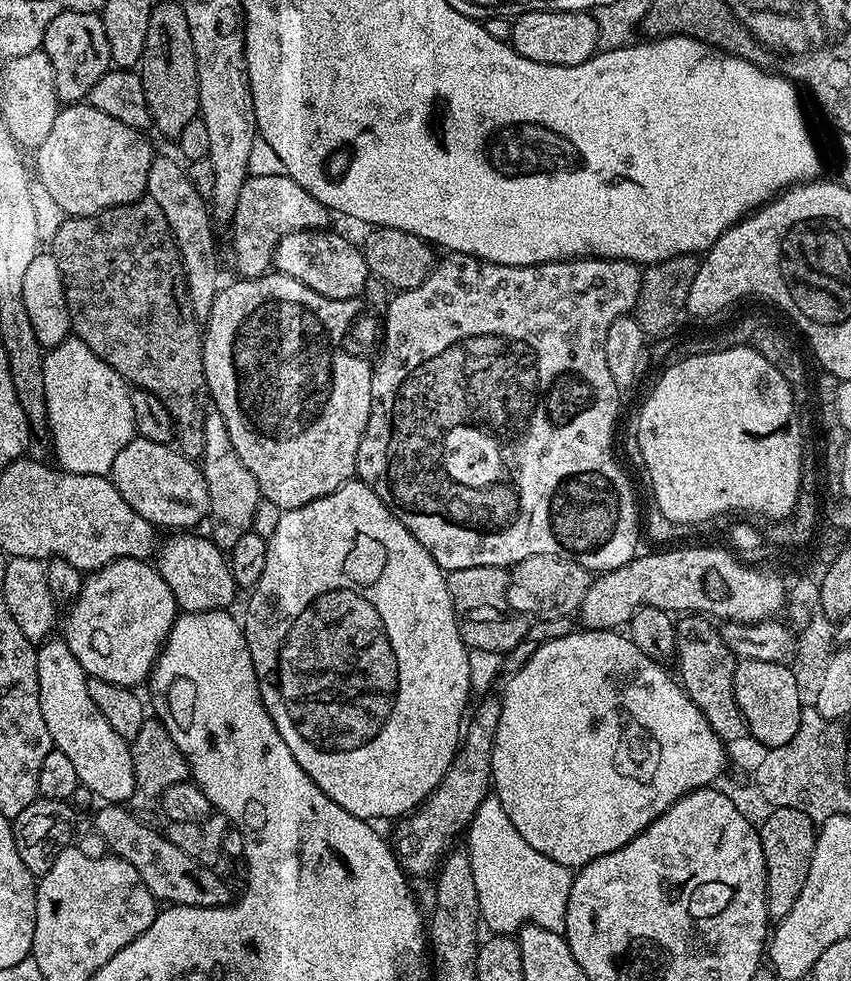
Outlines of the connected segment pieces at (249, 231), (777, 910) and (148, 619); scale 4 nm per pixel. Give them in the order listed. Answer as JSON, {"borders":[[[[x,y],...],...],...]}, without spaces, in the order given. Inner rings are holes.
{"borders":[[[[286,174],[282,176],[249,175],[248,181],[238,194],[238,204],[230,221],[232,228],[232,260],[241,277],[251,278],[263,276],[273,267],[278,242],[291,232],[306,232],[309,230],[324,230],[329,227],[330,210],[322,202],[318,202],[298,182],[291,180]]],[[[773,807],[764,821],[759,821],[758,831],[762,842],[762,854],[766,862],[766,898],[768,914],[773,921],[779,922],[790,914],[806,878],[810,874],[810,858],[814,858],[814,846],[818,825],[801,810]]],[[[122,558],[89,572],[83,577],[83,588],[70,604],[68,621],[64,624],[62,638],[70,646],[70,654],[78,658],[82,670],[93,680],[114,682],[123,688],[135,689],[136,684],[143,685],[152,675],[156,657],[164,646],[164,640],[170,634],[176,621],[178,609],[166,578],[148,560]]]]}

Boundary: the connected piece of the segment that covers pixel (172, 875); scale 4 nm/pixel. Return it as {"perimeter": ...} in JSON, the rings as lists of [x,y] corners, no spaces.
{"perimeter":[[[105,803],[97,810],[92,824],[97,834],[108,843],[107,851],[130,862],[130,866],[138,870],[138,878],[142,878],[146,890],[150,890],[157,901],[168,906],[181,904],[191,908],[217,908],[233,899],[234,892],[228,889],[227,882],[216,873],[215,867],[199,864],[190,858],[190,854],[178,850],[178,846],[174,846],[163,831],[155,832],[139,824],[126,809],[118,804]]]}

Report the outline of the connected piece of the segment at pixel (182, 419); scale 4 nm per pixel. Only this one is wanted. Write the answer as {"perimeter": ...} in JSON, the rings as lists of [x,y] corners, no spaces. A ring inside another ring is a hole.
{"perimeter":[[[141,198],[129,204],[108,208],[104,212],[99,212],[97,216],[65,218],[62,226],[58,226],[58,230],[50,242],[50,253],[57,260],[58,269],[61,270],[64,279],[66,302],[69,304],[69,316],[72,319],[71,331],[74,333],[75,339],[81,340],[86,346],[90,346],[90,350],[94,350],[94,354],[98,354],[98,358],[102,358],[102,362],[106,362],[106,366],[113,368],[129,385],[145,388],[150,394],[154,394],[154,398],[161,400],[165,410],[172,415],[174,440],[178,445],[178,451],[187,456],[189,460],[199,461],[202,454],[204,431],[206,431],[204,413],[210,407],[208,383],[202,362],[202,350],[204,349],[202,332],[198,327],[198,318],[192,312],[192,303],[188,301],[188,287],[186,286],[180,251],[172,236],[170,226],[166,222],[166,214],[162,214],[158,202]]]}

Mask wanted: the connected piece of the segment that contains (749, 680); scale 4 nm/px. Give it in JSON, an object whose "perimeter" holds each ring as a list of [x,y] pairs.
{"perimeter":[[[741,659],[736,666],[734,698],[738,698],[738,710],[742,710],[742,714],[746,718],[748,736],[756,739],[758,743],[764,744],[765,749],[784,746],[798,733],[802,700],[800,700],[800,684],[790,669],[788,664],[745,659]]]}

